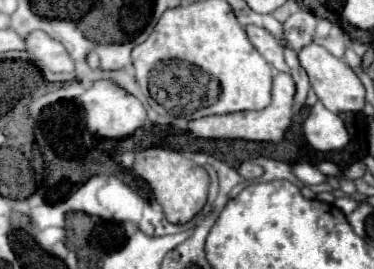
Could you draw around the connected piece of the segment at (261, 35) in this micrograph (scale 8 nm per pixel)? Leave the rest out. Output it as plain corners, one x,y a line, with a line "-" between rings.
250,25
250,27
246,27
246,33
248,33
252,45
258,49
258,53
260,53
270,65
286,65
280,45
276,43
276,39
274,39
266,29

